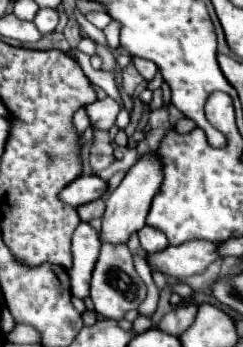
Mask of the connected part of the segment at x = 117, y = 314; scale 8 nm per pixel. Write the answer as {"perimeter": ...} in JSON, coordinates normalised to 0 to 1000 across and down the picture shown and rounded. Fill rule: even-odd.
{"perimeter":[[[453,697],[420,703],[412,744],[379,784],[370,859],[387,870],[387,893],[428,916],[461,916],[461,922],[502,922],[519,899],[560,893],[601,865],[601,818],[560,790],[543,761],[543,732],[519,703],[453,703]]]}

